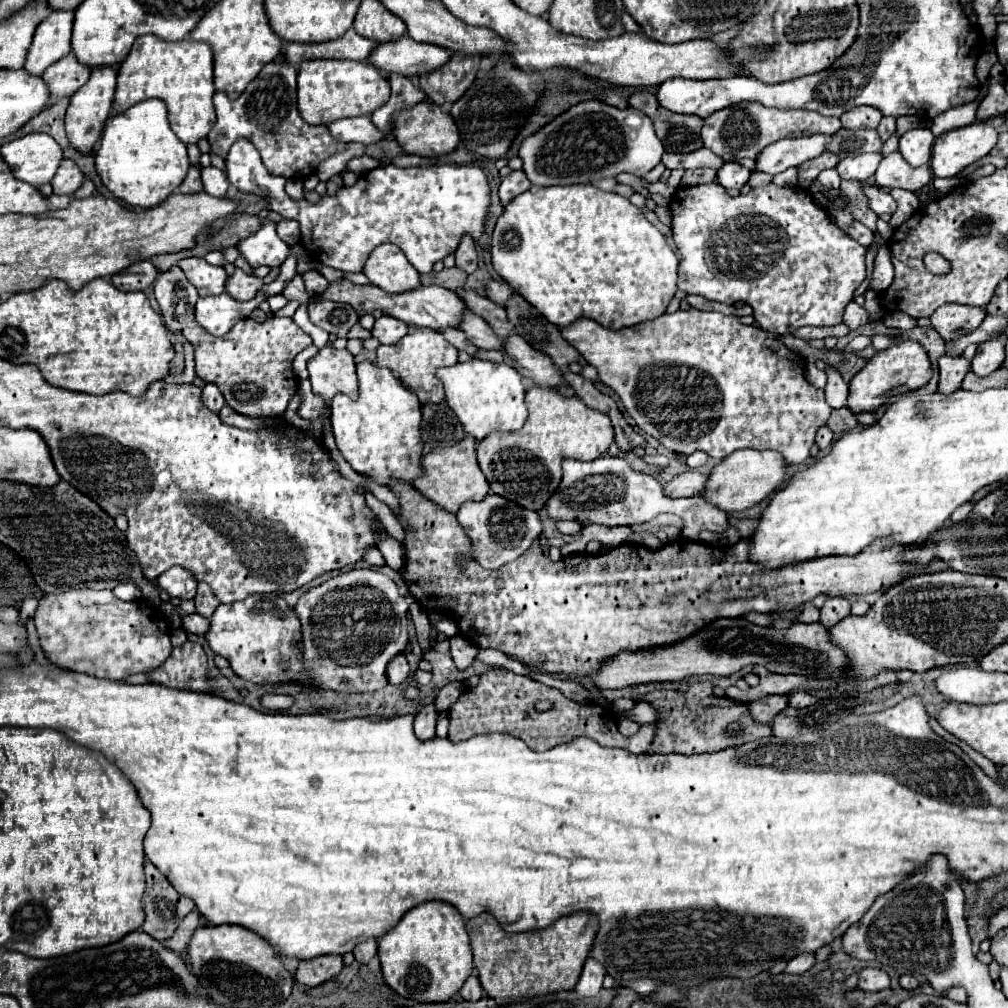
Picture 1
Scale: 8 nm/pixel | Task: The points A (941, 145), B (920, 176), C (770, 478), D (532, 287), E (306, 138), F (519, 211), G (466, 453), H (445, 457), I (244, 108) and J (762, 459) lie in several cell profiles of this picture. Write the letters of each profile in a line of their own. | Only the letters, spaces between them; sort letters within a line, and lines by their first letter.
A
B
C J
D F
E I
G H

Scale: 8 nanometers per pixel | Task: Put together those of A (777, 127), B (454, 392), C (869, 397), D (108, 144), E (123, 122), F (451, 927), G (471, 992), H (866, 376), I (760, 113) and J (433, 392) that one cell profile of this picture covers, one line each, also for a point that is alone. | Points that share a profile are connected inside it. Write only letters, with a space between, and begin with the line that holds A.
A I
B
C H
D E
F
G
J

